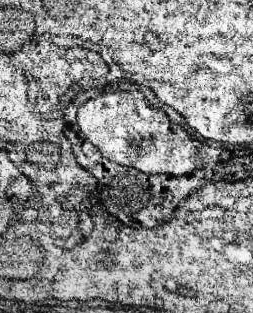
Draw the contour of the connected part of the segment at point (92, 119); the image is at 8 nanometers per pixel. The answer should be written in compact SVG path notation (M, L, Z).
M109 91L85 101L77 109L77 125L107 159L143 173L187 175L215 163L217 175L217 163L223 163L223 149L191 137L181 125L173 123L161 107L151 105L141 91Z

